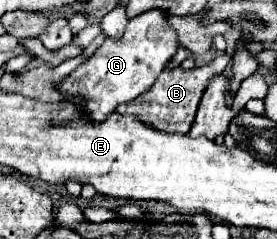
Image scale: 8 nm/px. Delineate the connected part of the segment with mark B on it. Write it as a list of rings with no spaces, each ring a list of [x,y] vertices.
[[[222,52],[208,64],[208,68],[206,66],[204,68],[192,68],[192,70],[184,70],[180,66],[178,68],[164,68],[160,78],[144,94],[140,94],[140,98],[120,106],[120,114],[134,114],[136,118],[142,118],[144,122],[148,122],[150,126],[156,126],[160,130],[186,134],[194,122],[194,114],[198,108],[200,96],[208,86],[208,80],[214,74],[224,72],[226,66],[230,64],[230,60],[232,60],[232,56]]]

